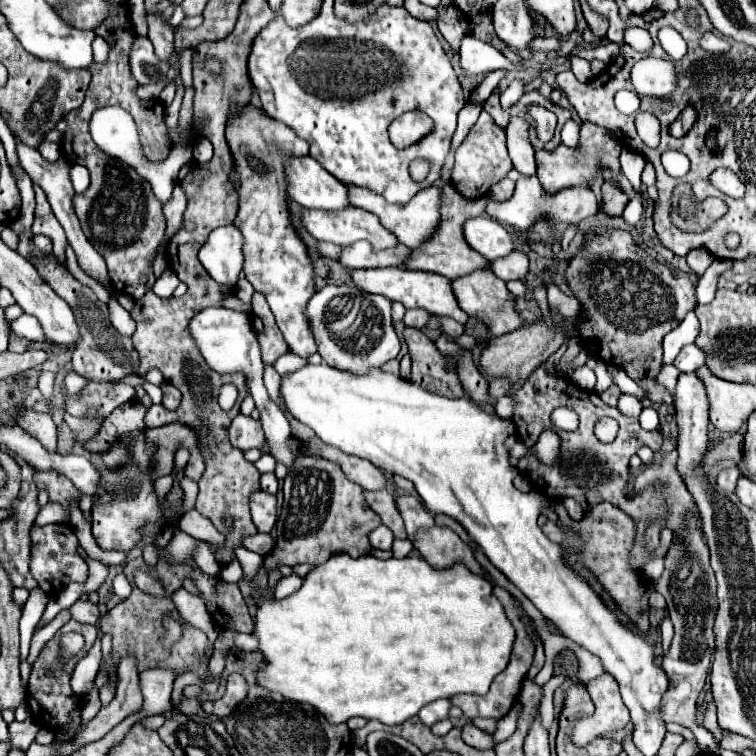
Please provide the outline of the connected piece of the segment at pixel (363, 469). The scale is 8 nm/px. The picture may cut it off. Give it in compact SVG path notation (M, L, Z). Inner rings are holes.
M323 446L321 450L325 450L325 452L321 452L323 458L337 462L343 468L345 476L349 480L357 482L359 486L363 486L365 490L385 490L387 488L387 480L385 480L383 472L377 470L373 464L369 464L357 456L347 456L331 446Z

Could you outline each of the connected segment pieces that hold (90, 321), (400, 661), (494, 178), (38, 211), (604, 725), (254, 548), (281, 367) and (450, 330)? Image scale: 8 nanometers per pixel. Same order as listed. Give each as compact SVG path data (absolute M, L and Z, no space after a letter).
M51 254L37 260L37 270L43 276L43 280L75 310L81 328L81 340L75 344L73 350L73 370L91 382L117 382L129 374L135 374L139 366L139 356L131 344L131 338L121 338L117 334L117 330L109 322L107 306L101 300L97 300L93 290L83 286L79 280L71 278L71 274L63 270Z
M345 552L333 554L327 562L315 566L305 578L297 592L291 596L277 600L273 596L263 596L257 604L255 612L255 628L253 636L259 640L259 652L263 656L265 668L257 672L257 684L269 692L277 692L283 698L299 704L311 704L315 710L319 710L329 724L343 724L353 716L361 716L365 720L379 720L383 724L401 724L417 712L439 698L449 698L453 694L469 692L469 694L485 694L493 682L493 678L505 670L511 654L511 646L515 640L515 630L511 622L507 620L501 602L493 596L493 586L489 580L471 574L465 566L451 566L447 570L435 570L431 568L421 556L407 556L407 558L375 558L375 556L361 556L351 558Z
M481 112L479 120L473 124L467 138L455 150L455 166L451 170L453 188L457 192L461 192L463 198L467 198L467 200L481 198L481 196L489 194L489 188L493 184L497 184L499 180L503 180L511 168L513 168L513 162L507 154L505 130L499 128L487 112Z
M33 186L33 188L35 188L35 196L37 196L37 208L35 208L35 222L33 222L31 230L33 230L33 234L47 234L53 240L53 254L63 260L65 246L67 246L65 232L61 230L61 224L57 222L57 218L53 218L53 212L49 210L49 202L47 202L41 186Z
M597 676L587 684L587 690L595 704L595 714L575 722L571 734L571 742L575 746L587 746L595 738L609 736L629 724L629 710L621 700L619 686L613 676Z
M255 534L255 536L249 536L249 538L243 538L243 542L241 542L247 550L251 550L251 552L257 552L257 554L261 554L261 556L265 556L271 548L273 548L273 538L269 536L269 534Z
M285 354L285 356L281 356L273 366L275 366L275 370L279 372L279 374L287 374L287 372L295 372L295 370L299 370L301 366L305 366L307 364L307 360L303 360L303 358L299 358L299 356L295 356L295 354Z
M443 316L439 317L439 322L443 326L443 332L445 334L449 334L449 336L461 336L463 334L463 324L459 324L457 320Z

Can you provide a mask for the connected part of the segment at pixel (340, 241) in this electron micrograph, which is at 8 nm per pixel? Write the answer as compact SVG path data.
M301 208L299 212L301 216L301 224L303 228L317 240L327 240L327 242L333 242L337 246L349 246L357 240L369 240L373 244L375 250L383 250L383 248L391 248L397 244L397 238L393 232L385 230L379 222L377 216L373 216L371 212L367 210L361 210L361 208L345 208L345 210L333 210L333 212L325 212L325 210L309 210L309 208Z

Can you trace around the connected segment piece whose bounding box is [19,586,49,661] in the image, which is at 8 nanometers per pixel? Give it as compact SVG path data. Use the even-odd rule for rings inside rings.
M37 586L35 590L31 590L31 596L29 596L29 600L23 606L23 616L21 616L19 621L20 661L27 660L31 636L33 636L35 626L39 624L39 620L43 616L43 610L45 610L47 602L49 602L49 596Z

